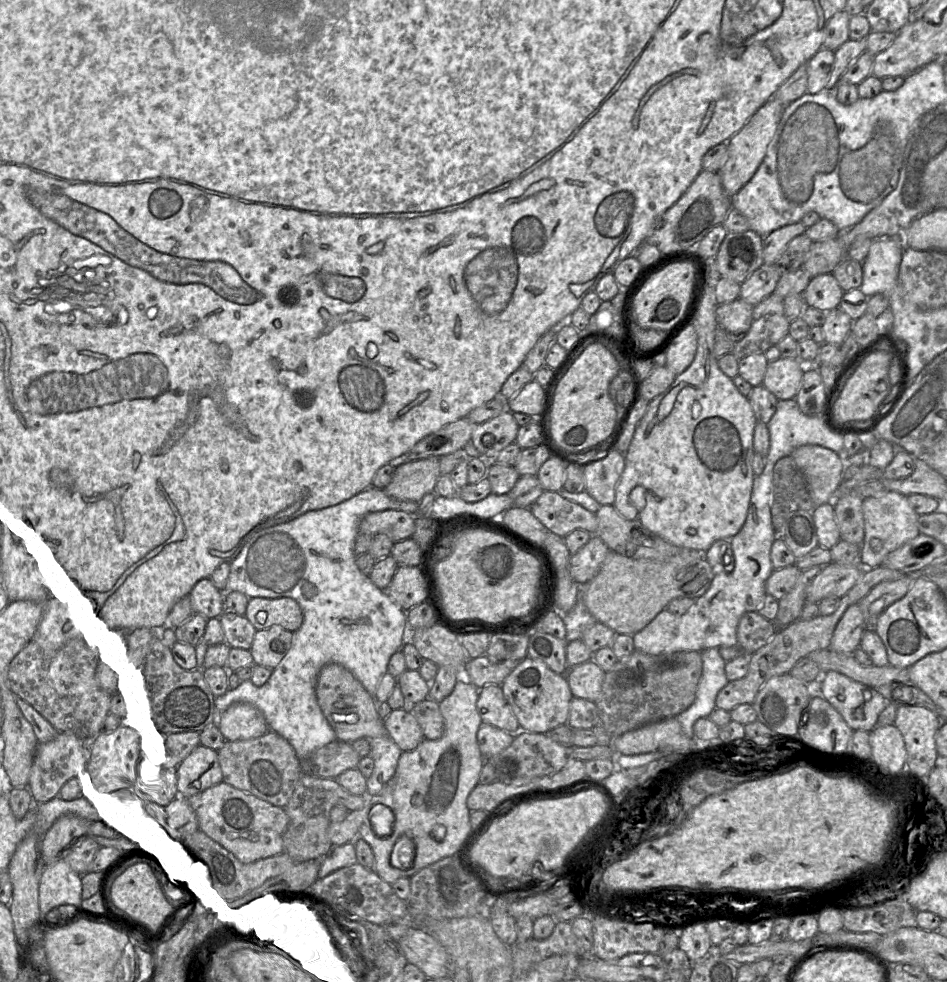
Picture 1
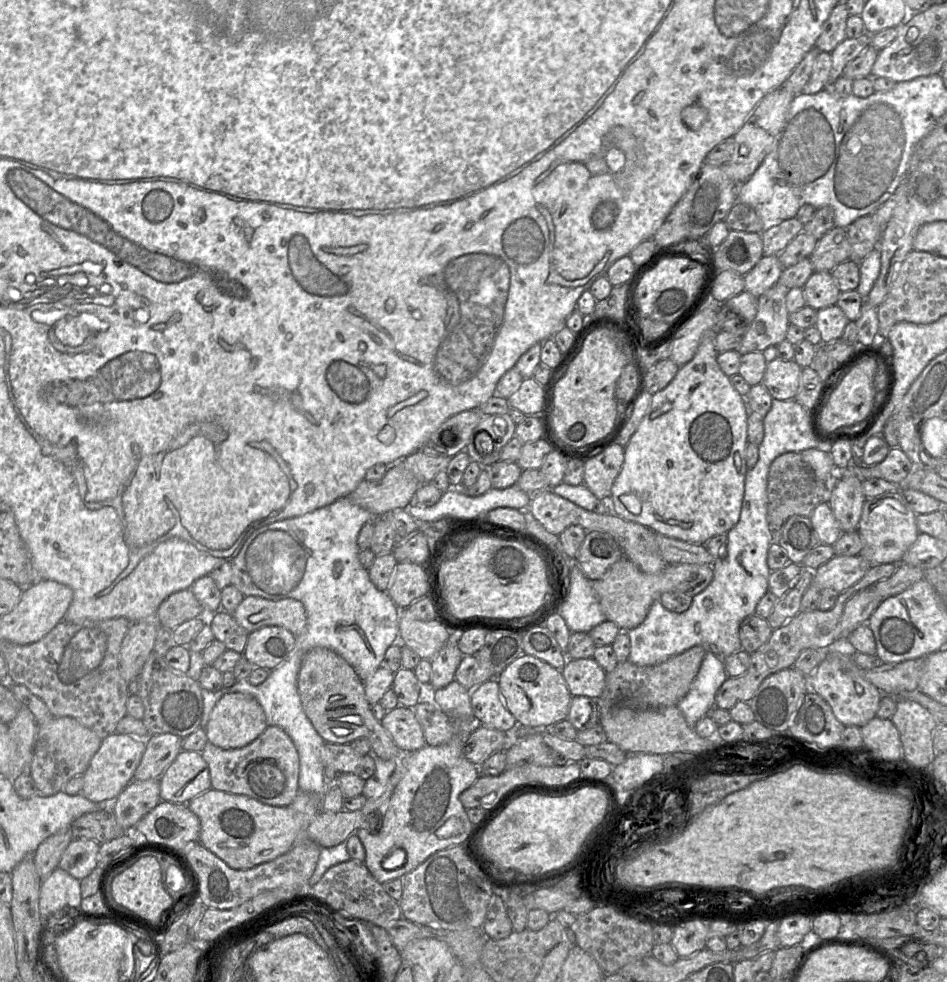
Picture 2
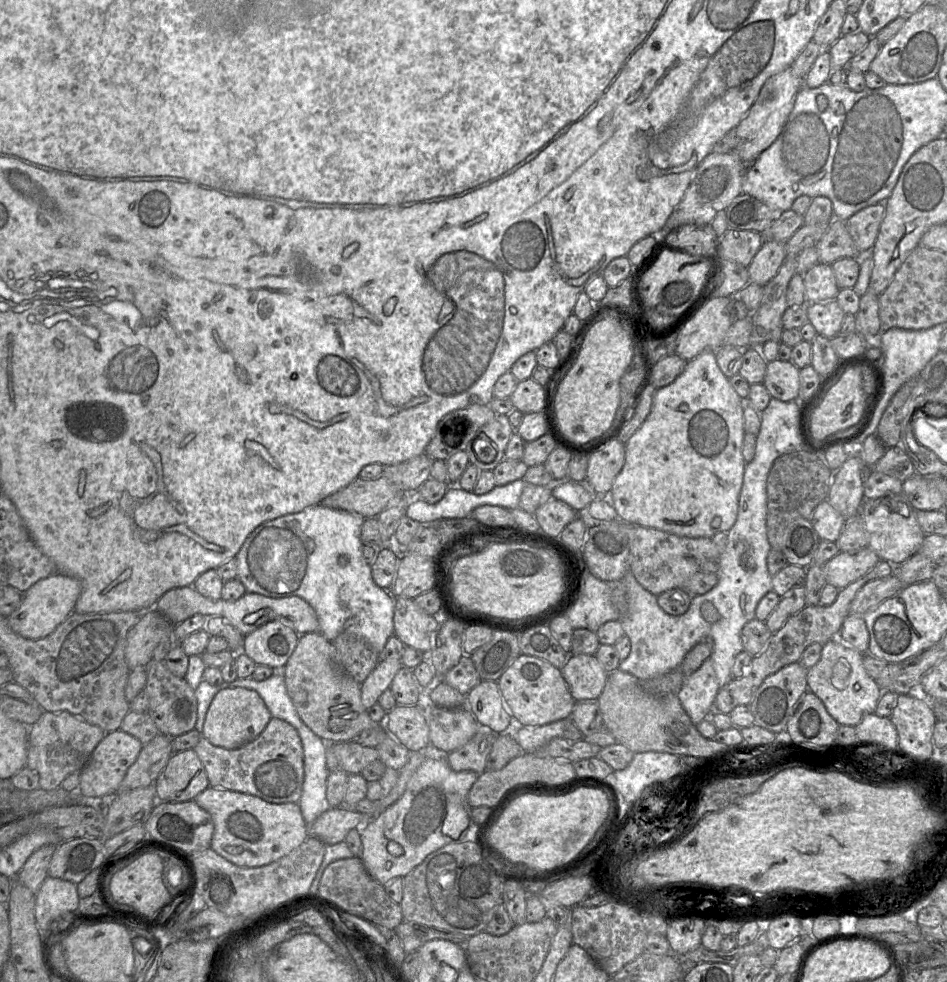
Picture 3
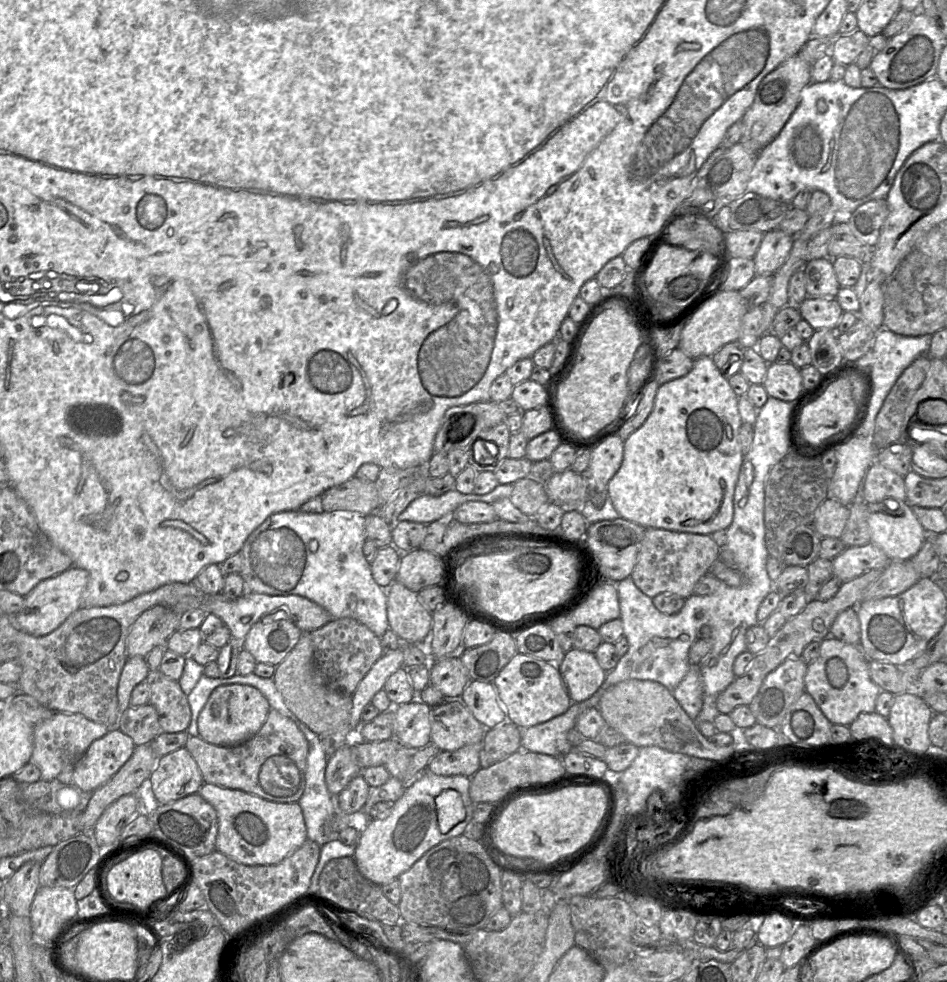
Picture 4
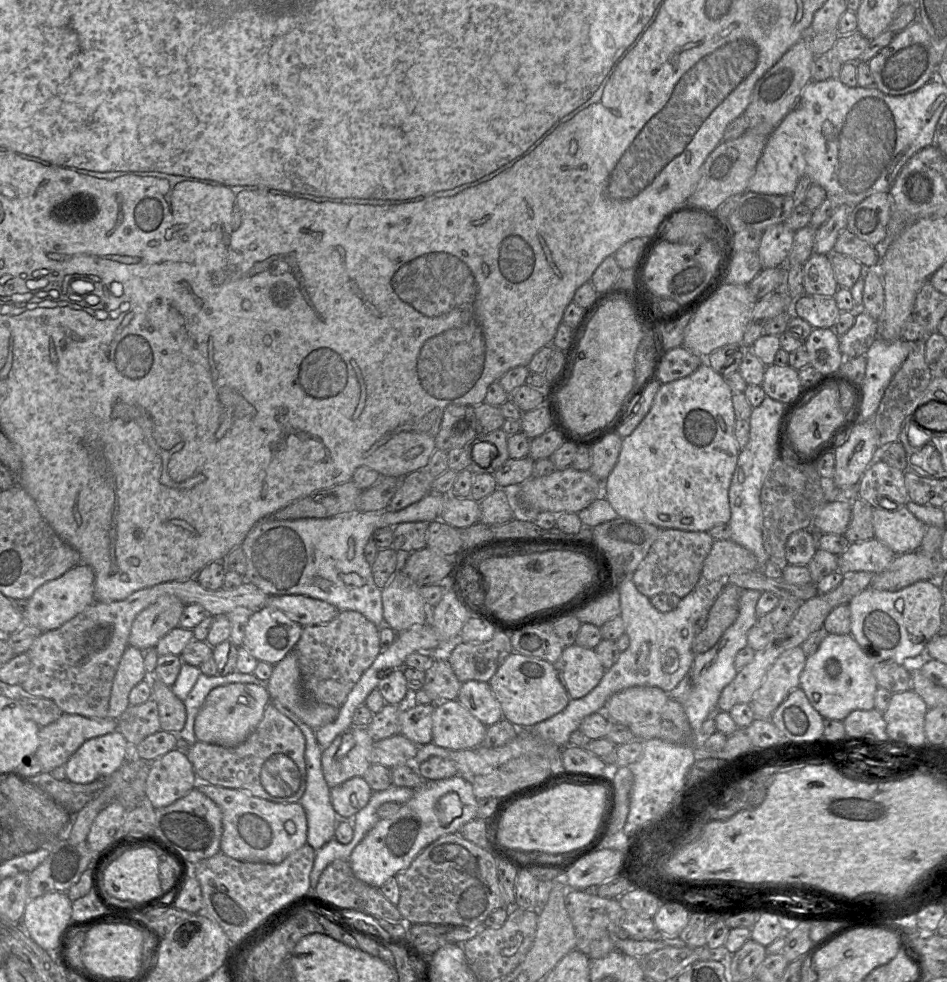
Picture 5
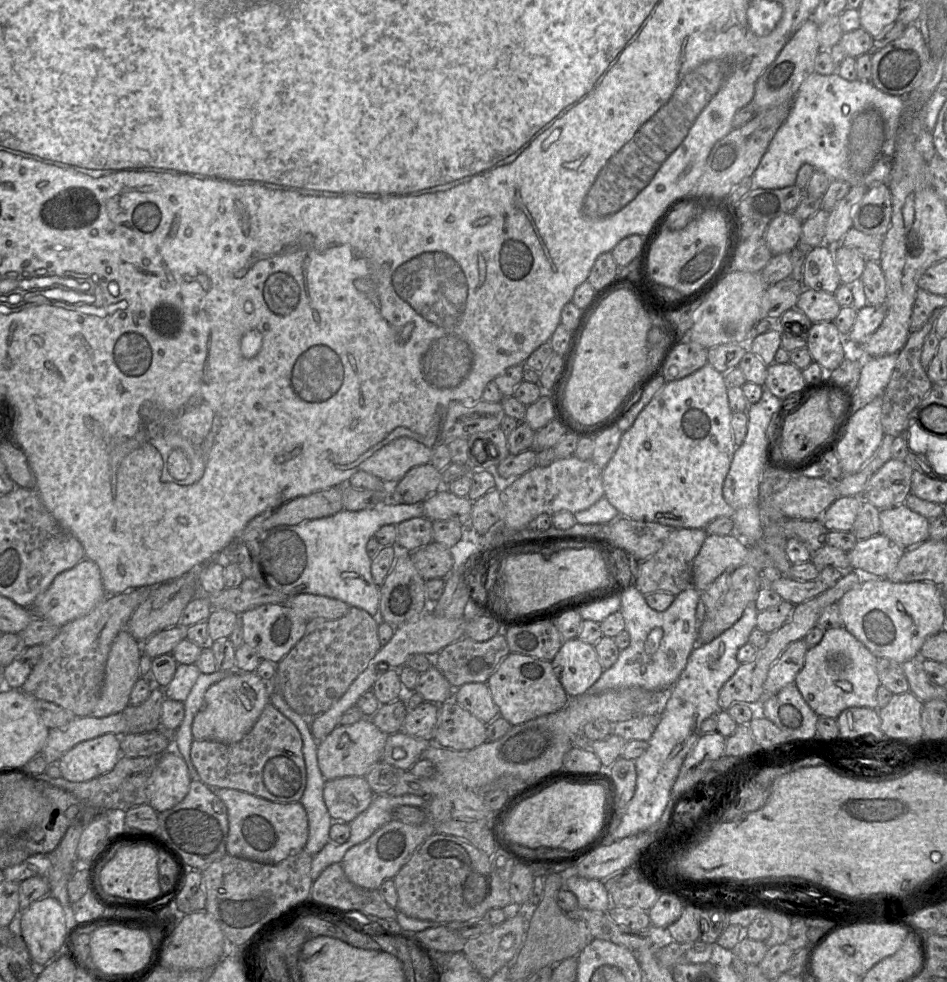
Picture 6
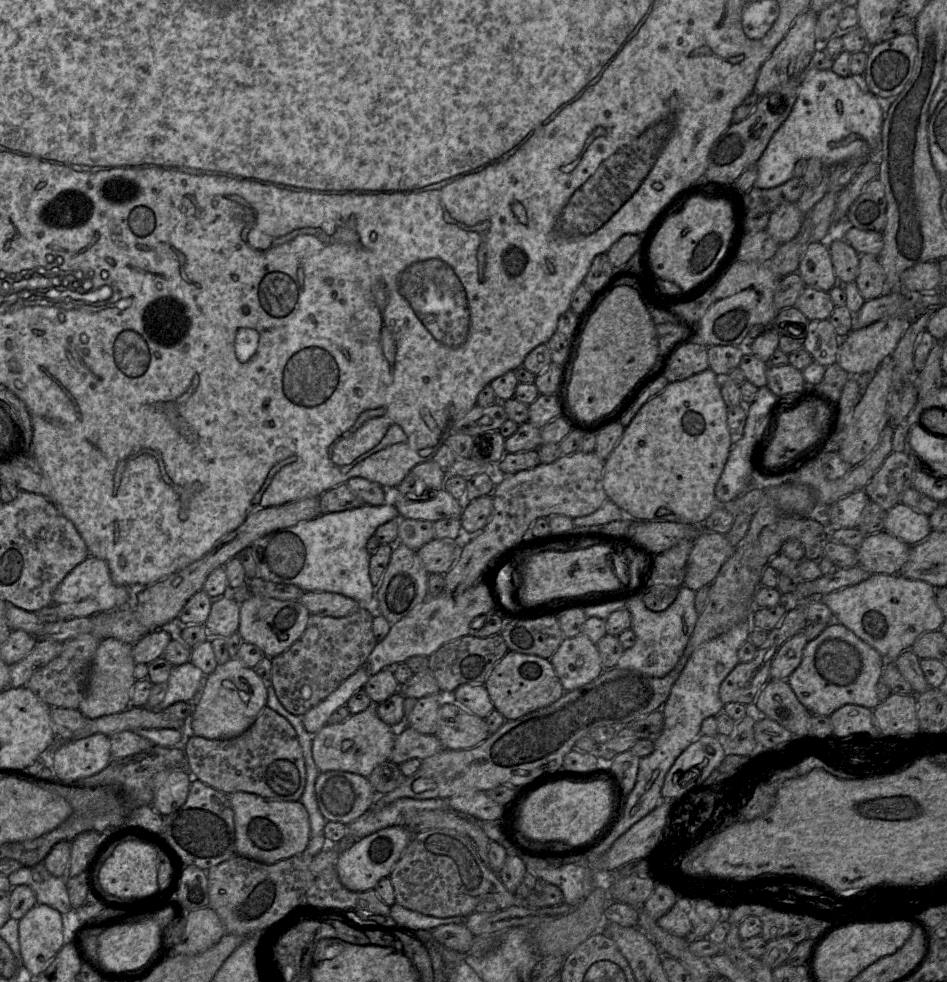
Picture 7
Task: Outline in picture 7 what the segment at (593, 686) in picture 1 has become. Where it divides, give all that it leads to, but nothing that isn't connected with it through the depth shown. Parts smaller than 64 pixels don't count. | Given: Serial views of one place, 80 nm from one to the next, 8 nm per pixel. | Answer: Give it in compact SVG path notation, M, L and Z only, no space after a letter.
M583 634L564 638L550 661L566 692L590 683L605 670L596 644Z

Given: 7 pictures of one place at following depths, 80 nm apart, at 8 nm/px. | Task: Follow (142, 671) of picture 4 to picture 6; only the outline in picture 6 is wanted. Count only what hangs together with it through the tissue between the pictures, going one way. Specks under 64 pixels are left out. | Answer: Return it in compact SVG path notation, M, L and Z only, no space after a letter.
M127 630L116 636L108 655L101 695L91 716L103 718L123 713L130 705L132 689L141 677L142 655L142 643Z

